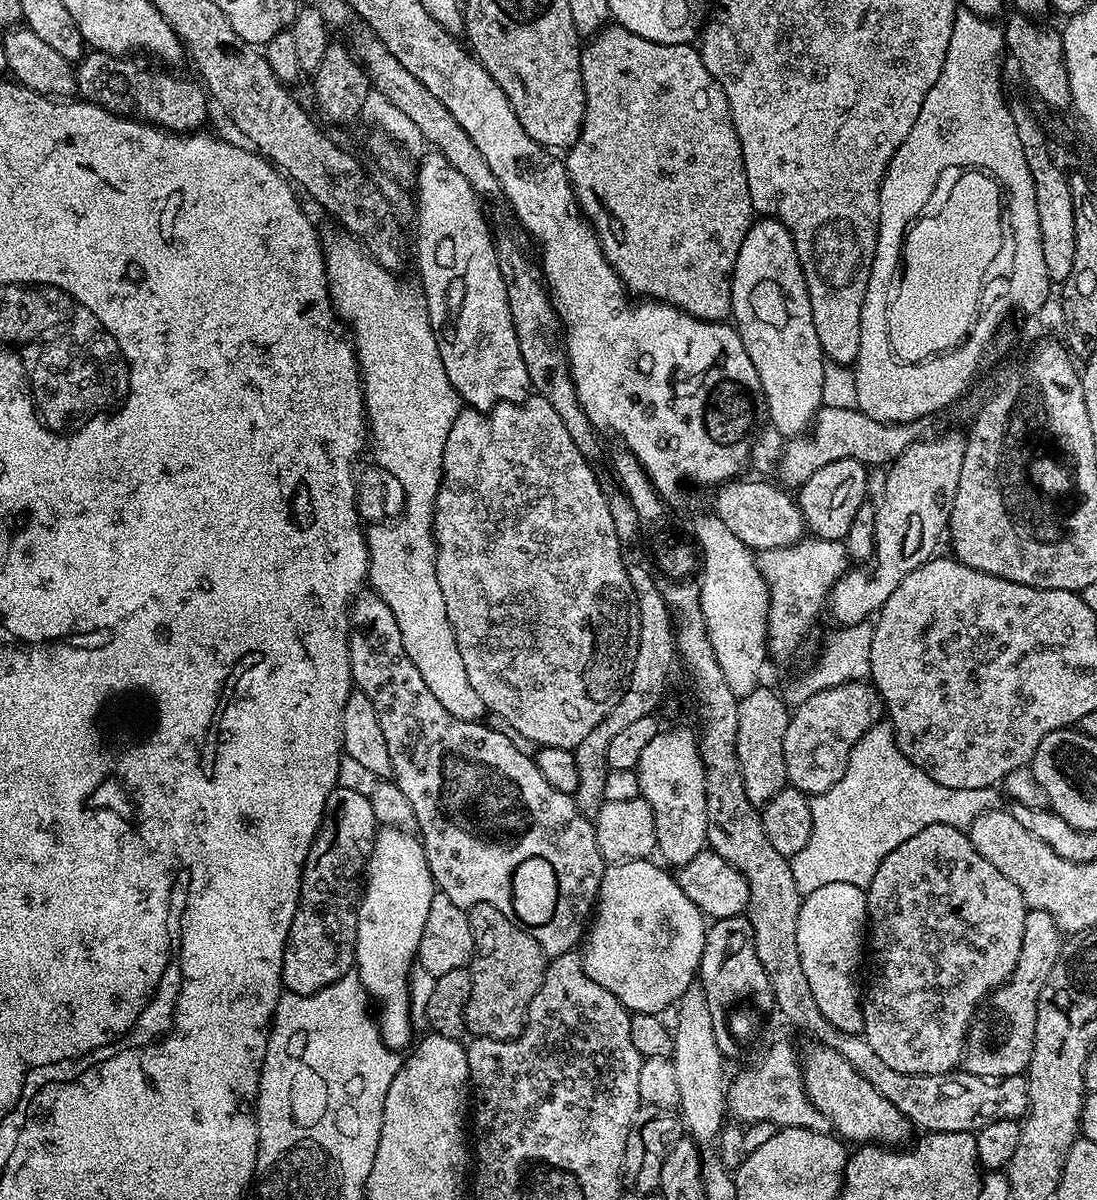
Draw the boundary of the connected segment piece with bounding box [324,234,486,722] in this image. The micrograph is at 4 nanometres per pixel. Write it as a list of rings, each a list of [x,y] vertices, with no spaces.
[[[342,235],[326,244],[324,265],[328,271],[328,289],[337,317],[343,323],[345,320],[352,324],[350,340],[360,364],[360,379],[364,382],[364,414],[371,443],[376,443],[375,463],[394,474],[394,478],[402,482],[404,491],[404,512],[391,522],[372,524],[367,529],[367,583],[371,591],[379,594],[386,606],[394,610],[394,619],[398,621],[398,630],[402,634],[402,646],[406,646],[410,662],[418,666],[422,682],[430,686],[430,694],[434,694],[434,698],[438,698],[454,718],[480,722],[485,719],[486,709],[474,686],[470,686],[470,678],[466,678],[466,666],[462,666],[462,654],[458,654],[458,642],[446,618],[446,602],[436,573],[436,537],[432,535],[434,506],[444,469],[442,454],[462,401],[454,386],[450,386],[450,378],[446,378],[446,366],[442,366],[442,354],[438,354],[438,342],[432,333],[423,295],[415,287],[412,289],[403,284],[393,269],[383,268],[351,235]]]

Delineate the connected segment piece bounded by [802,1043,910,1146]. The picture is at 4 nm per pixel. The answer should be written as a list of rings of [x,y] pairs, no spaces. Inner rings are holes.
[[[813,1043],[802,1052],[804,1089],[810,1102],[826,1117],[837,1137],[845,1141],[875,1142],[880,1146],[900,1146],[908,1136],[910,1123],[904,1115],[888,1102],[838,1050],[830,1050],[825,1044]],[[836,1128],[836,1129],[835,1129]]]

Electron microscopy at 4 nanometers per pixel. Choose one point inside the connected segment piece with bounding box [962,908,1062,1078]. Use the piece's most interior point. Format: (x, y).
(1000, 1041)

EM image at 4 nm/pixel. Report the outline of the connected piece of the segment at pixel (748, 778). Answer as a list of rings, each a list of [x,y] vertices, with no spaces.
[[[758,686],[750,694],[739,697],[738,704],[738,764],[742,770],[742,782],[746,786],[746,798],[762,806],[788,784],[786,759],[783,758],[783,739],[790,717],[790,708],[780,692],[771,692]]]

